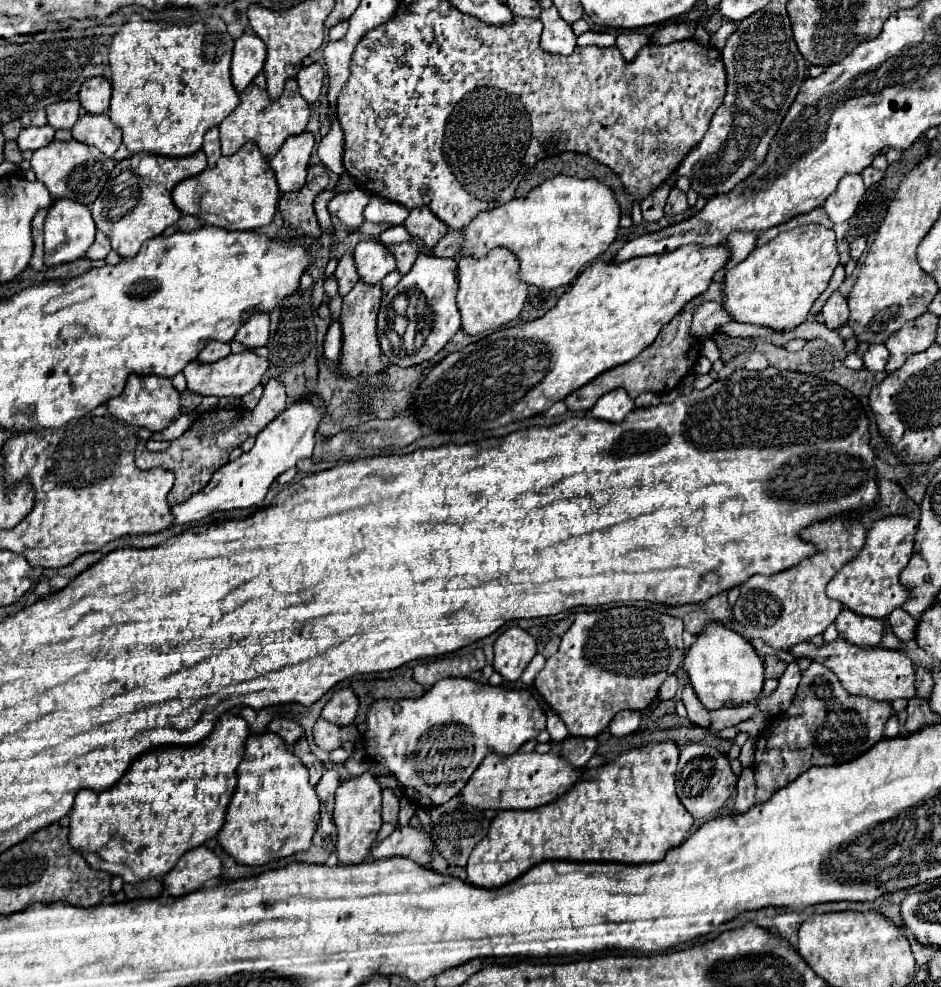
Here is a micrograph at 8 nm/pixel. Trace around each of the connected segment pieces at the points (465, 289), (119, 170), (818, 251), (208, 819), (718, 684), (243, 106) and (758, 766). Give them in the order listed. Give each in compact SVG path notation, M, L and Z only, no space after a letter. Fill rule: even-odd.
M496 247L486 257L480 257L480 259L470 257L470 255L462 255L458 259L458 279L460 279L458 309L462 313L462 329L468 335L478 335L484 331L496 331L520 315L524 301L526 301L526 287L528 285L524 281L520 281L518 265L520 265L518 257L512 251L508 251L506 247Z
M202 149L188 157L162 157L150 153L136 153L116 163L106 181L106 187L90 207L96 229L104 231L110 237L112 249L116 253L120 253L122 257L134 257L144 241L158 237L166 227L178 223L182 213L176 209L172 201L172 189L180 181L204 171L206 169L204 157L206 155ZM150 163L154 165L152 171L146 169Z
M810 223L796 233L780 233L726 271L724 307L738 323L794 329L806 321L812 303L828 287L836 265L838 251L832 229Z
M222 713L214 731L200 743L158 747L142 753L114 787L106 791L82 789L70 811L70 845L90 863L90 867L118 875L126 883L164 877L188 849L216 837L222 829L226 805L236 787L236 767L242 761L248 735L248 723L240 715Z
M708 621L696 641L686 649L684 673L688 675L700 703L710 711L752 701L760 695L764 685L764 663L756 655L750 641L718 621Z
M296 79L286 81L284 93L276 101L272 101L266 91L248 85L240 93L240 105L220 123L222 155L234 155L246 141L254 141L264 157L272 157L290 135L298 135L306 129L308 119L310 119L310 107L306 99L298 93Z
M812 663L806 671L802 671L802 681L798 685L796 697L790 703L788 711L780 717L772 719L770 733L764 733L762 737L758 737L756 759L754 759L754 773L756 773L756 785L758 785L756 799L758 799L758 803L768 801L774 791L788 785L800 773L804 773L806 769L810 769L814 765L838 765L838 763L856 759L858 755L868 751L874 743L878 743L884 737L884 725L890 719L890 715L892 715L892 709L890 709L888 703L848 695L842 689L836 675L826 665Z

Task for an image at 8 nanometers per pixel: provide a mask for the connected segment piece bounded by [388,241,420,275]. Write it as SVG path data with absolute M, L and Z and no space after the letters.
M404 241L404 243L398 243L398 245L390 245L388 249L394 253L394 257L398 261L398 271L402 275L406 275L410 271L410 267L414 265L414 259L420 253L416 241Z

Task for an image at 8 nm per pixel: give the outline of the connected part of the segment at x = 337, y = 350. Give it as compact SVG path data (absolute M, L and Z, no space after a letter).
M332 321L326 339L324 339L324 355L330 361L340 361L342 355L342 325L340 321Z

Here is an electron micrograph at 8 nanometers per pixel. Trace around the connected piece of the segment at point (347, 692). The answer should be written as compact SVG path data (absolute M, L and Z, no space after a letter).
M338 689L330 701L326 703L326 707L322 709L322 719L340 725L340 727L348 727L352 725L354 717L358 713L358 697L354 695L352 689Z

